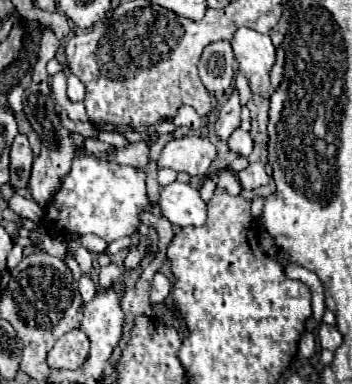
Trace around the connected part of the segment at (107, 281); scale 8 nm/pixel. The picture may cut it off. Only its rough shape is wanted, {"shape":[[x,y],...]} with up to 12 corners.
{"shape":[[117,263],[101,267],[99,289],[109,289],[121,275]]}

